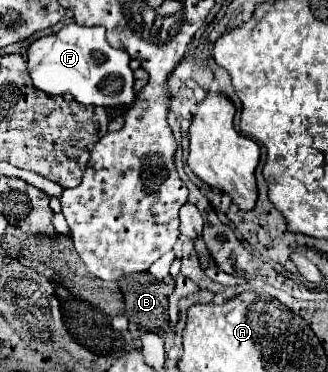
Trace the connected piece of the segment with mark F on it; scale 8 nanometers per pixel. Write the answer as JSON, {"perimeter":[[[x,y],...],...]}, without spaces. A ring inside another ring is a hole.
{"perimeter":[[[77,23],[65,25],[55,35],[37,39],[27,51],[27,65],[33,85],[47,95],[73,97],[81,105],[131,105],[135,93],[129,61],[131,57],[125,49],[115,49],[107,43],[105,27],[83,27]]]}

